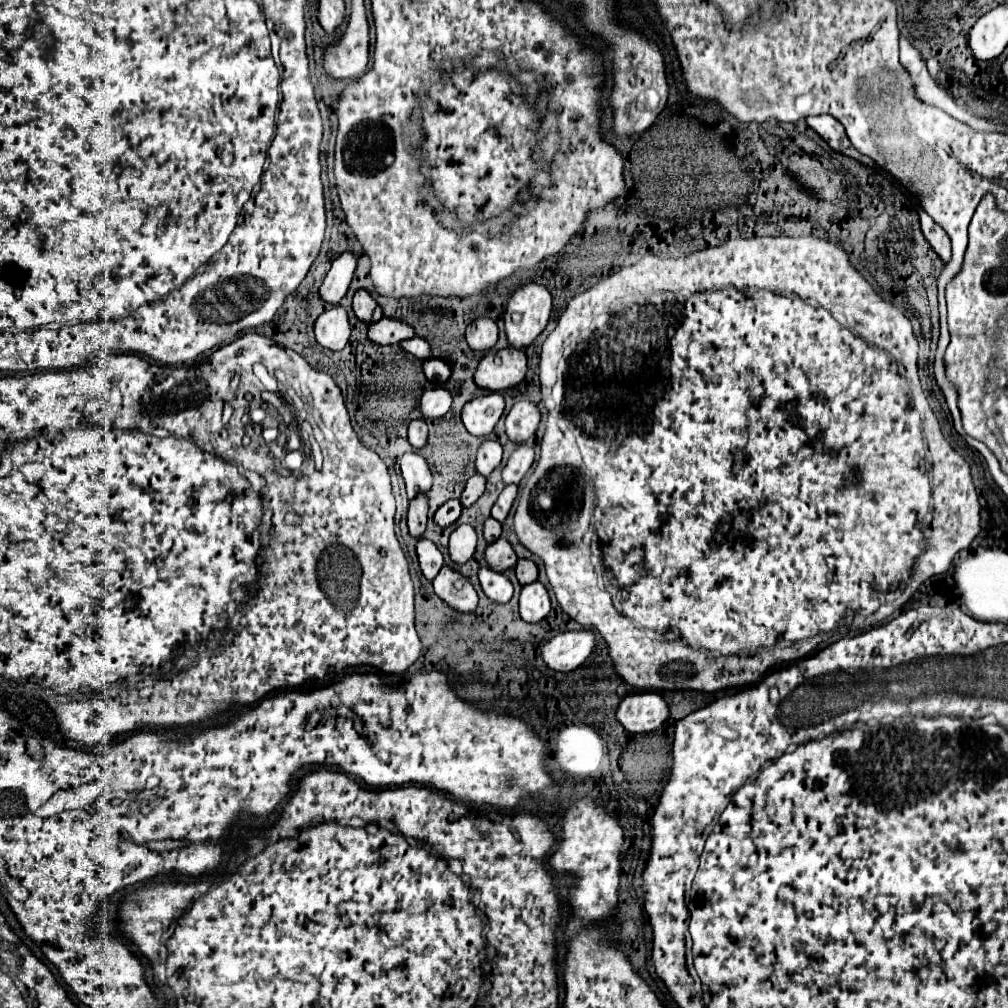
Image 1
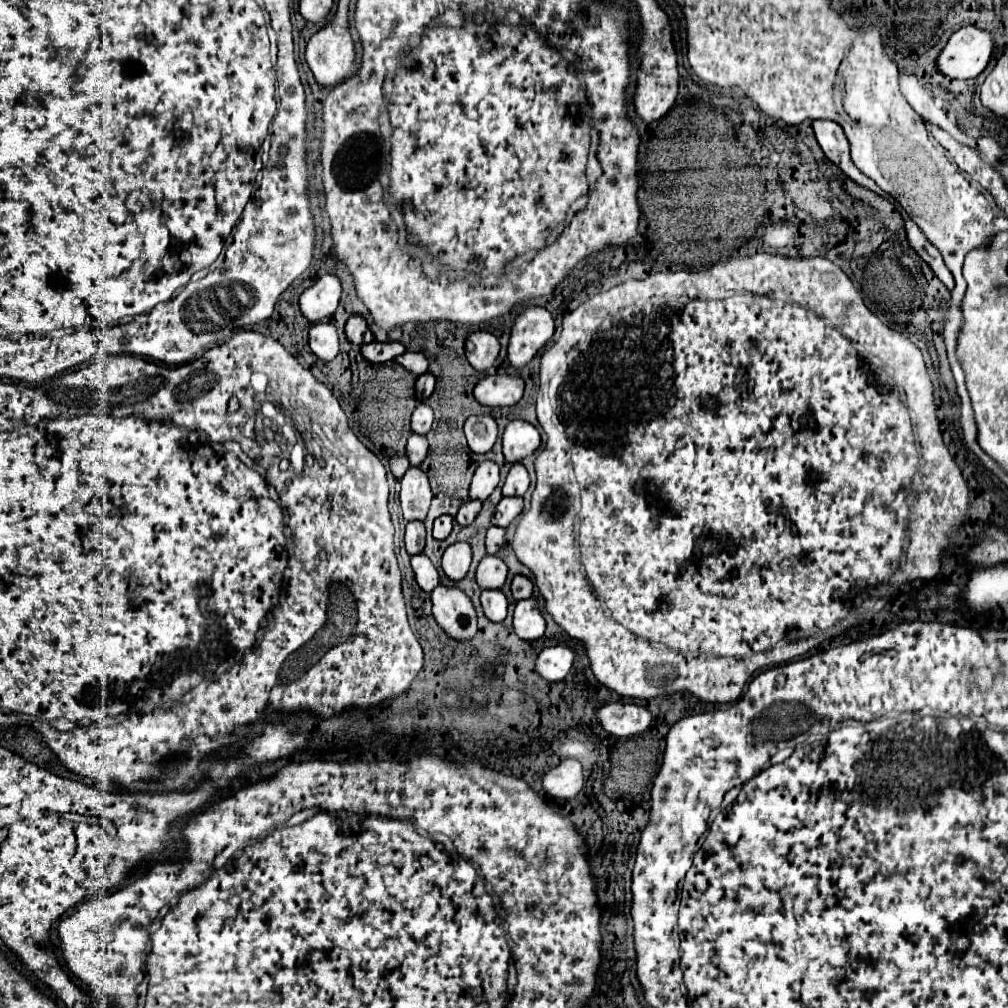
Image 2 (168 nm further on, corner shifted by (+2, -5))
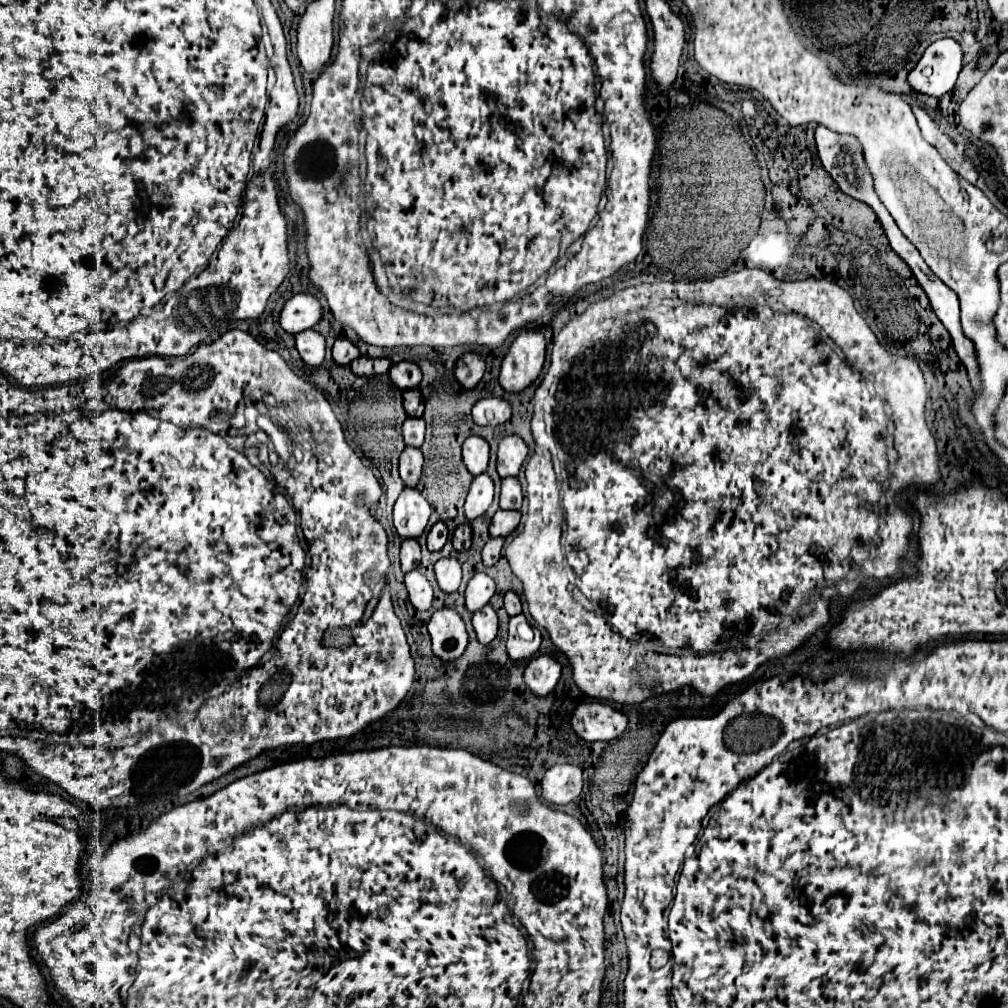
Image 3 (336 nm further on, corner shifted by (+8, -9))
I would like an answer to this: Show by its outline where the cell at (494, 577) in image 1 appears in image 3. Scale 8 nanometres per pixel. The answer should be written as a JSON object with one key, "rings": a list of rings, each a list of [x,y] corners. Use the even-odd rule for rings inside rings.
{"rings":[[[485,605],[483,609],[479,609],[473,615],[473,627],[475,627],[477,639],[483,645],[491,643],[497,635],[497,613],[495,613],[495,609],[491,605]]]}

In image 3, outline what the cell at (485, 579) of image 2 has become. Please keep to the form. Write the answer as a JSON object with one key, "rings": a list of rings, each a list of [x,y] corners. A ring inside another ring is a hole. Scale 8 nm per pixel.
{"rings":[[[475,573],[465,589],[465,607],[475,613],[495,595],[495,581],[487,573]]]}

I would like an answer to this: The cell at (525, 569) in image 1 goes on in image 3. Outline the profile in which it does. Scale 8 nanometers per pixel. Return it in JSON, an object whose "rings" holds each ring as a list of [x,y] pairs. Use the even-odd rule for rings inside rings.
{"rings":[[[515,591],[505,593],[505,609],[509,615],[519,615],[521,613],[521,599]]]}

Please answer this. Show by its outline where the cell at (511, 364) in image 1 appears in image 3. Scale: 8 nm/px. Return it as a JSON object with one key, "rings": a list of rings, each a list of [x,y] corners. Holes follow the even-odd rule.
{"rings":[[[485,397],[473,405],[473,421],[479,425],[499,425],[511,417],[511,403],[501,397]]]}

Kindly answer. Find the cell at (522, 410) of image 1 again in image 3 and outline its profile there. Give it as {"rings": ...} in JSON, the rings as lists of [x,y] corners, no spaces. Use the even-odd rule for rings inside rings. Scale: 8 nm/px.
{"rings":[[[507,435],[499,441],[499,451],[497,451],[497,473],[499,477],[509,477],[509,475],[519,475],[519,469],[523,461],[527,459],[529,447],[527,443],[517,437],[517,435]]]}

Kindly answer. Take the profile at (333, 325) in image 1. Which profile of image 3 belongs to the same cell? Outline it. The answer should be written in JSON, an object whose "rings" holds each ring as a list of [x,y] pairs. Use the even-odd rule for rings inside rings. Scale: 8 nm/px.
{"rings":[[[307,329],[295,335],[295,347],[307,365],[319,367],[325,359],[325,337],[315,329]]]}

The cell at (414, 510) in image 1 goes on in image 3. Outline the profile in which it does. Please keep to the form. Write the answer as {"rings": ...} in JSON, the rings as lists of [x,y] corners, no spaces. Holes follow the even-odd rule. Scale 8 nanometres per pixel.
{"rings":[[[405,539],[401,543],[401,569],[407,573],[411,569],[415,569],[421,561],[421,549],[417,539]]]}

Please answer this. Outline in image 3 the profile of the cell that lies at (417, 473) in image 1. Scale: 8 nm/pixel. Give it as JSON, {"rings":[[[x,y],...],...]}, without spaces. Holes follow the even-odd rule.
{"rings":[[[405,487],[393,507],[393,523],[401,539],[419,537],[429,521],[431,505],[415,487]]]}

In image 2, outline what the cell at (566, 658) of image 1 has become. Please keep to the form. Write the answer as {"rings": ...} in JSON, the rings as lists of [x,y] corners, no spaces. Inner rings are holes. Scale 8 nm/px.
{"rings":[[[557,645],[557,647],[545,647],[537,661],[535,661],[535,671],[547,679],[547,681],[561,681],[569,673],[573,665],[573,651],[569,647]]]}

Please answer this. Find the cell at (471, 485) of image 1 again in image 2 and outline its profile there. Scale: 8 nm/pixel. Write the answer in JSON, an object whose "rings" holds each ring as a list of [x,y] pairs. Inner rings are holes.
{"rings":[[[467,501],[467,503],[461,505],[461,509],[459,509],[455,519],[457,519],[459,525],[465,527],[465,525],[471,525],[471,521],[475,521],[479,511],[481,511],[481,503],[479,501]]]}

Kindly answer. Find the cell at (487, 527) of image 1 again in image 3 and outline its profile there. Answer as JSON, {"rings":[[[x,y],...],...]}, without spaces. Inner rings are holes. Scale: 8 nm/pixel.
{"rings":[[[491,537],[491,539],[485,543],[481,555],[483,555],[483,563],[485,563],[487,567],[491,567],[491,565],[497,563],[497,559],[501,557],[501,547],[503,547],[503,537]]]}

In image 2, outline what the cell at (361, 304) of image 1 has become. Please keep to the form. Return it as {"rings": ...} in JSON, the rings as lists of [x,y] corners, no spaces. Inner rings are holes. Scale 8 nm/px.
{"rings":[[[359,315],[349,317],[349,321],[345,325],[345,337],[347,337],[347,341],[351,341],[355,345],[363,345],[363,343],[373,341],[373,333],[369,331],[367,323]]]}

